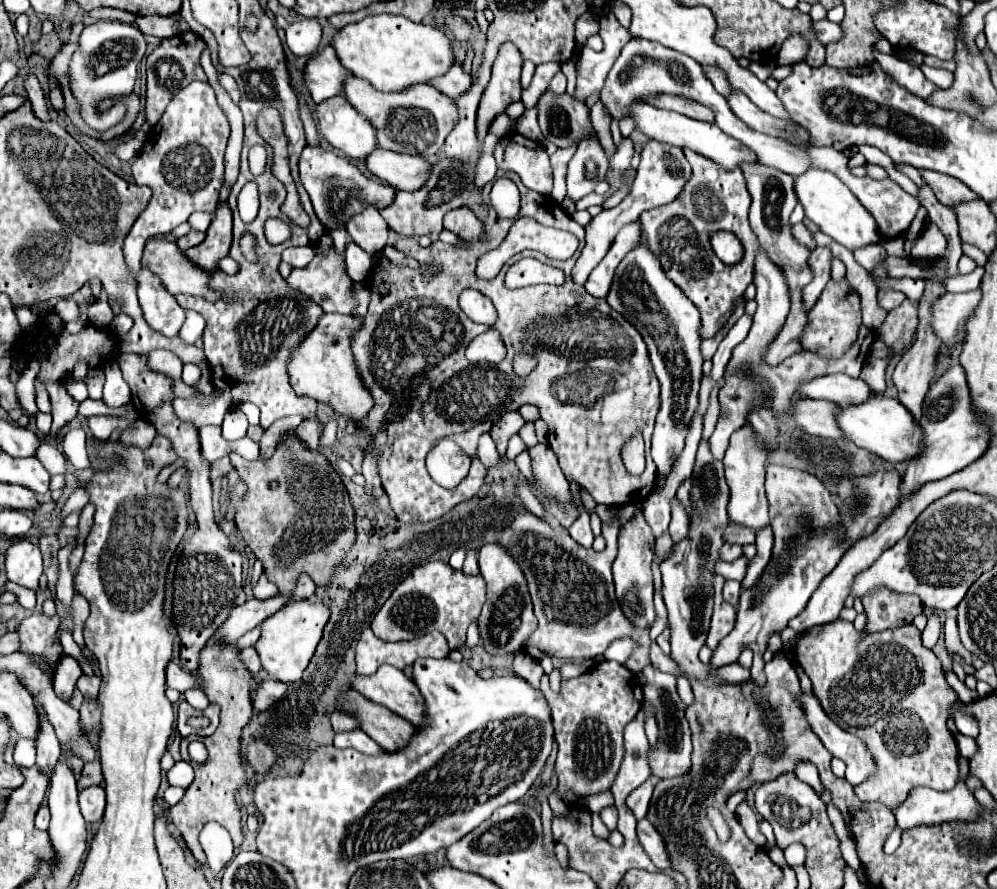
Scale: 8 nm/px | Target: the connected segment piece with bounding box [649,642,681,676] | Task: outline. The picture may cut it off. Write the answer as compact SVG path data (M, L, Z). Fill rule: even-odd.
M655 642L651 644L649 658L651 658L649 664L651 664L653 668L657 668L657 670L661 670L661 672L667 672L667 674L673 674L673 676L681 676L681 670L679 670L677 662L675 662L673 658L665 656L665 654L661 652L661 648L659 648Z

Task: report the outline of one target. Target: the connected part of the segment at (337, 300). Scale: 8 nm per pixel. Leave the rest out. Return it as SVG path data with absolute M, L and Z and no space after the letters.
M331 250L327 256L315 256L307 268L293 268L287 284L293 290L299 290L301 294L315 300L319 306L323 306L325 312L337 312L337 314L351 314L351 310L357 306L355 298L351 296L351 278L345 272L345 262L341 256Z

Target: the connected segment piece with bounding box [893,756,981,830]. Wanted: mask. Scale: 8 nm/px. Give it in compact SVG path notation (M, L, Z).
M961 757L959 758L960 778L957 786L949 792L933 792L931 788L915 788L909 798L903 802L903 806L893 809L893 814L897 818L897 826L901 830L907 830L911 826L917 824L939 824L939 822L949 822L949 820L971 820L979 814L981 806L975 800L973 792L969 792L965 784L965 778L969 774L969 760Z

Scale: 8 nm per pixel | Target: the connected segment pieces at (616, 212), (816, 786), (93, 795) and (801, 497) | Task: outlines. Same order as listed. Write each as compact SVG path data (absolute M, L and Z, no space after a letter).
M649 140L647 144L643 144L641 164L637 168L637 176L635 176L631 194L619 206L615 206L611 210L603 210L599 216L591 218L589 226L585 228L587 230L587 244L585 244L575 268L571 272L571 278L577 284L585 284L591 270L607 254L607 250L609 250L611 242L615 240L615 234L619 232L619 228L623 228L631 222L637 222L639 214L643 210L651 210L651 208L673 202L673 198L679 196L679 192L685 186L685 182L689 180L689 176L691 176L691 166L689 166L689 162L687 162L687 158L679 146L671 146L671 144L663 144L663 142L655 142L655 140Z
M801 762L797 768L795 768L795 776L799 778L799 780L803 780L803 782L807 782L819 796L823 794L823 784L821 784L821 780L819 780L819 774L817 774L817 770L815 770L815 766L811 764L811 762Z
M89 786L79 792L79 806L86 822L102 820L106 807L106 794L101 786Z
M769 464L765 488L769 498L771 528L775 534L773 556L759 584L755 584L751 590L741 592L737 624L731 634L719 642L717 650L711 656L711 666L721 668L725 664L737 662L741 648L749 646L755 652L751 678L759 684L765 682L761 656L767 646L767 636L781 632L787 622L805 608L819 582L837 566L839 558L849 548L847 542L843 542L839 510L833 502L831 492L821 484L819 478L803 470Z

